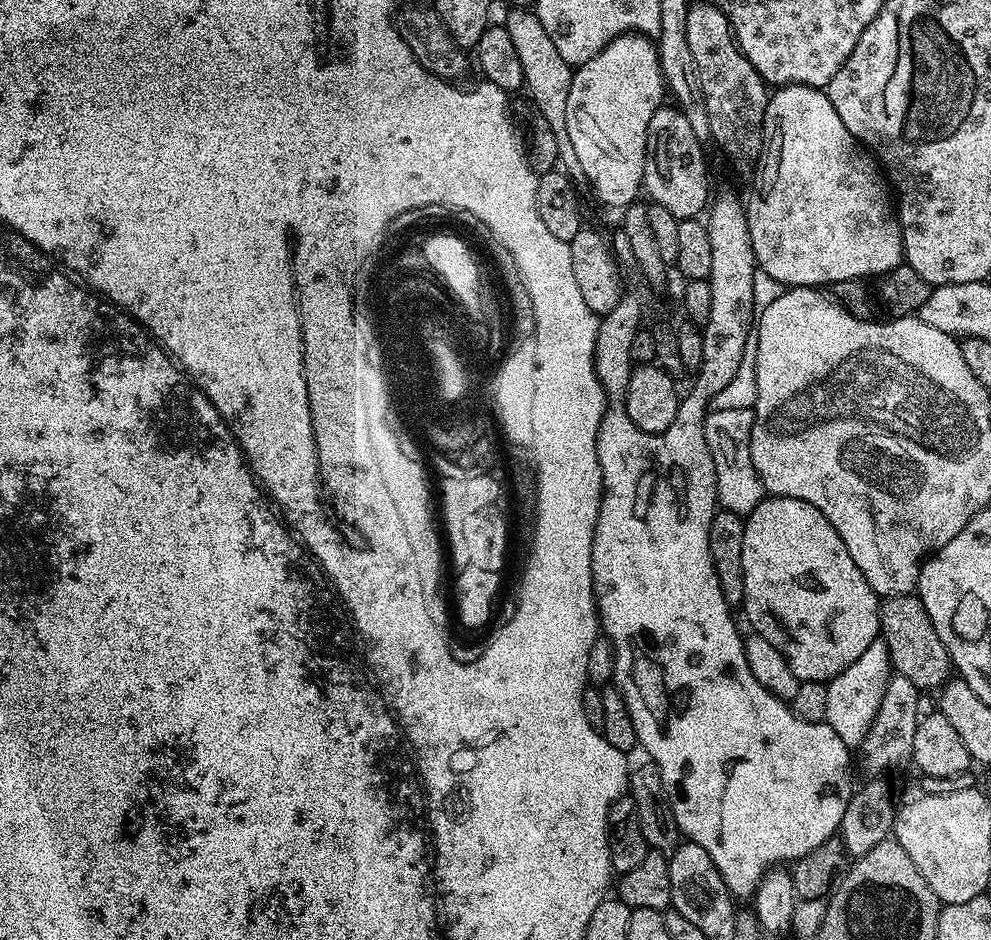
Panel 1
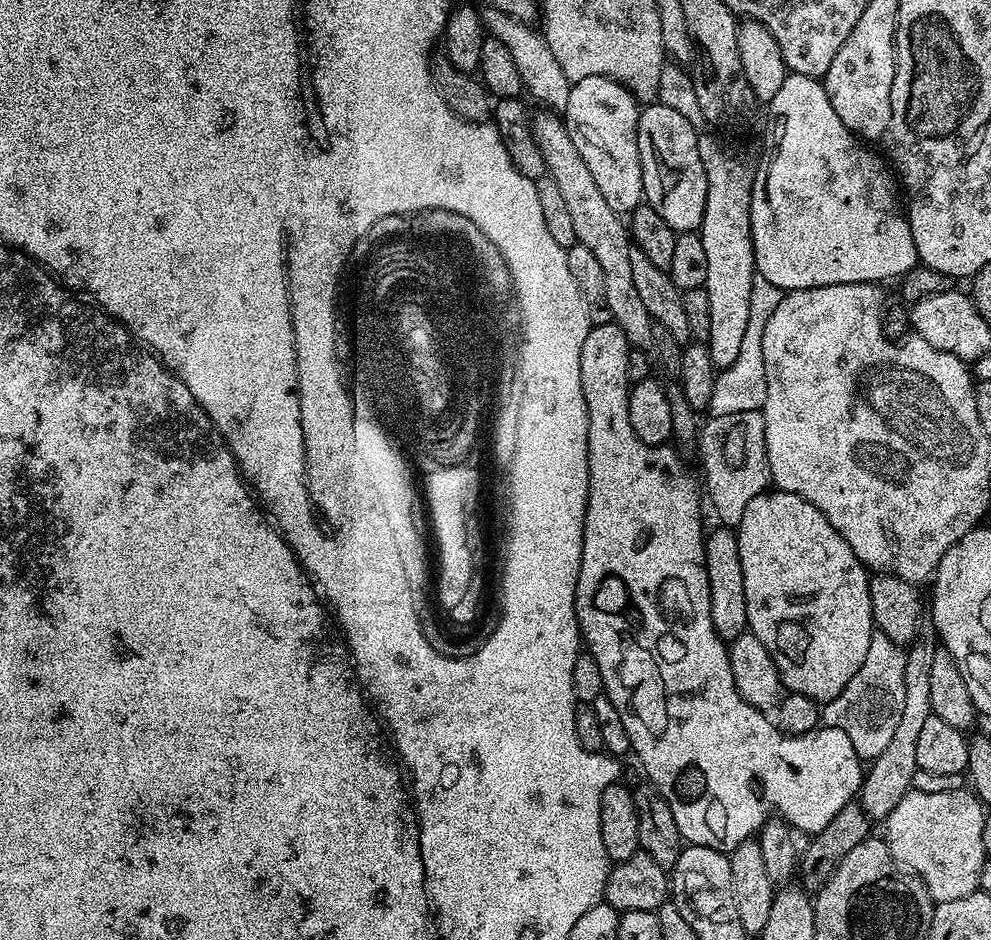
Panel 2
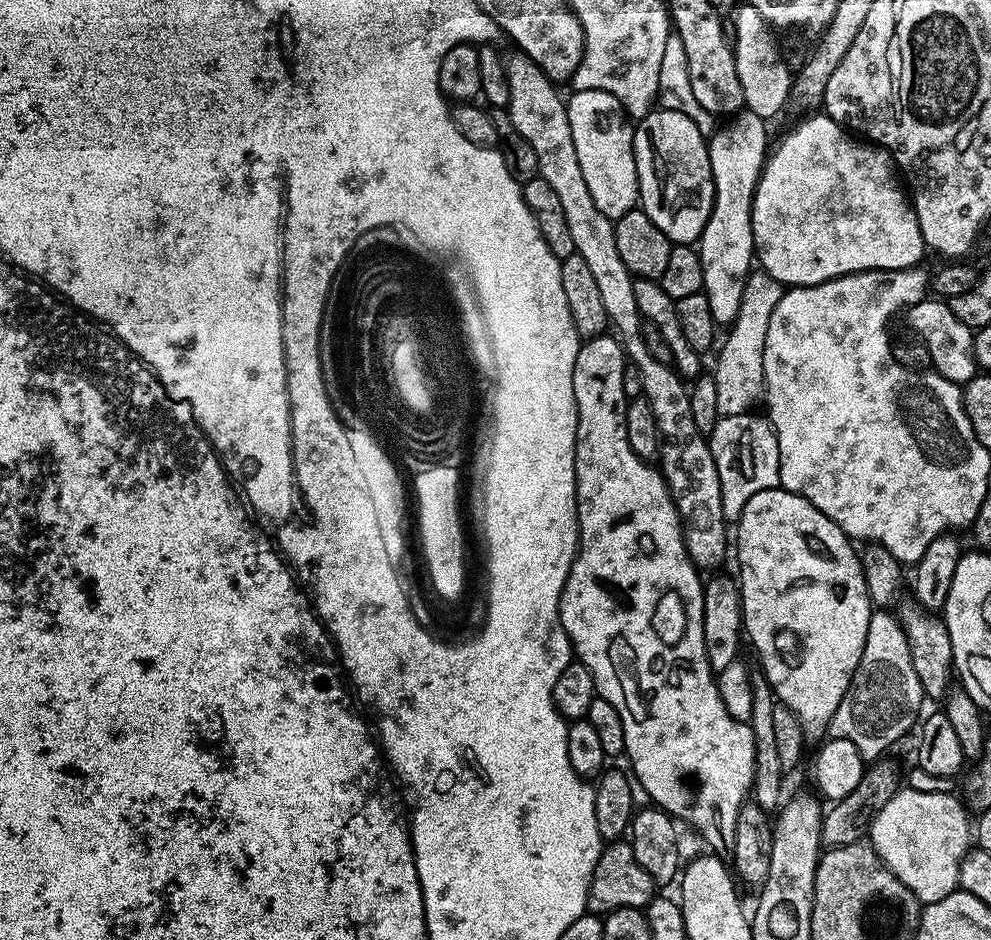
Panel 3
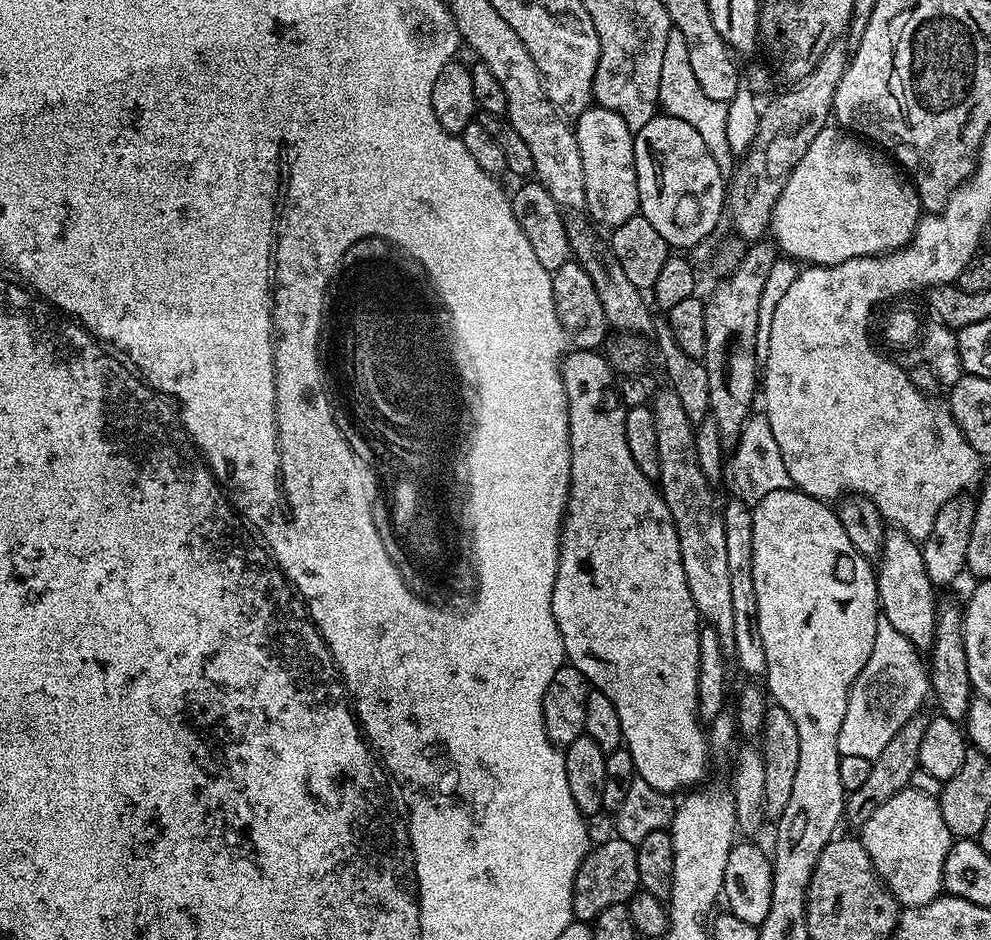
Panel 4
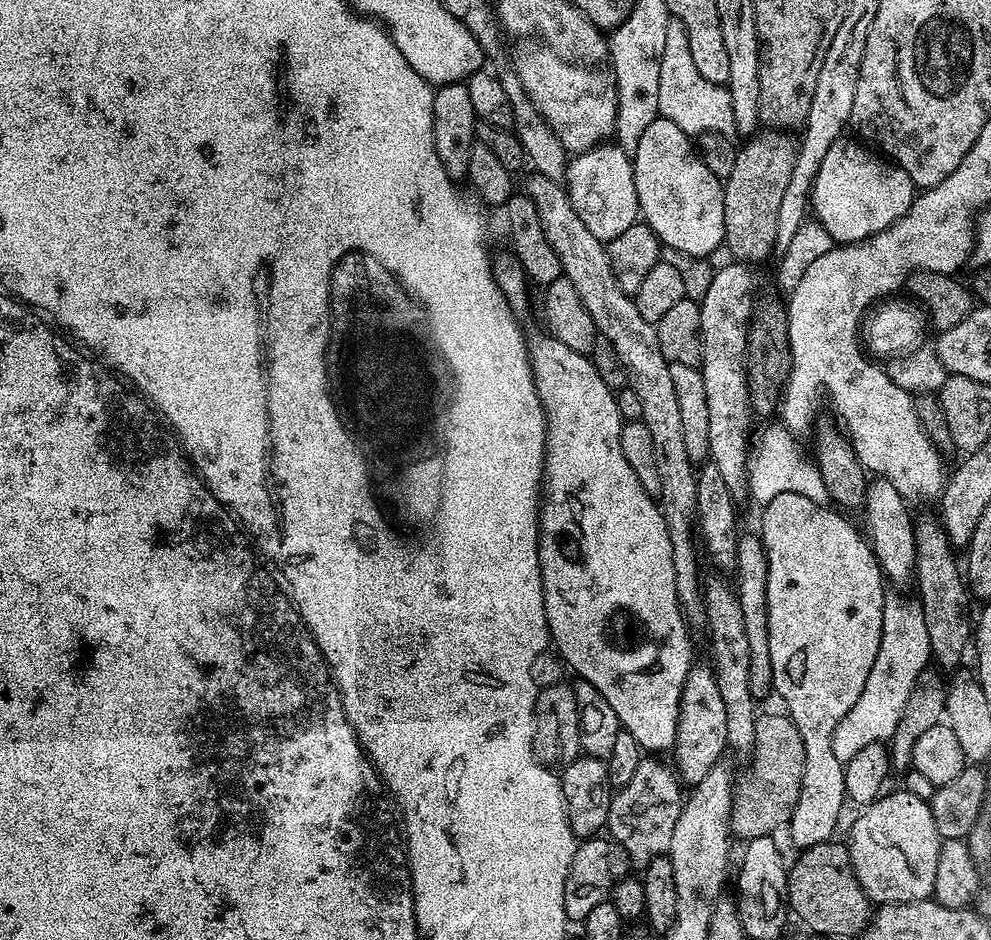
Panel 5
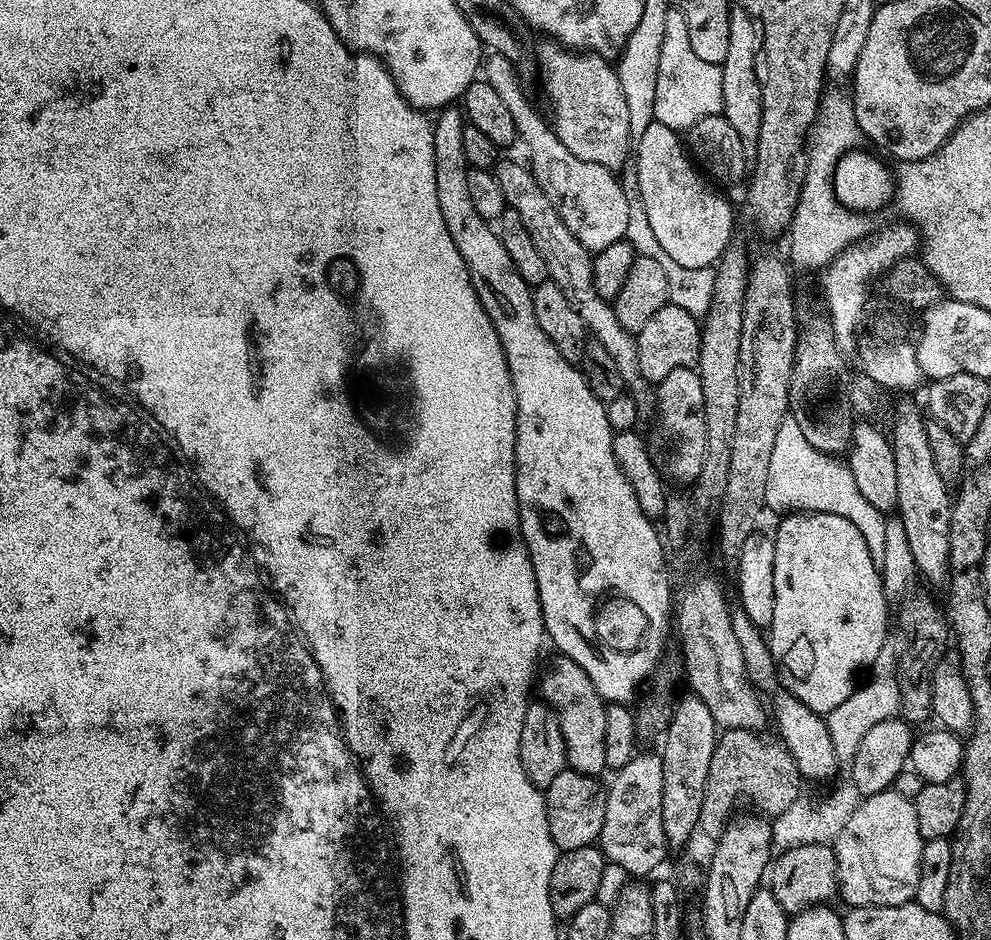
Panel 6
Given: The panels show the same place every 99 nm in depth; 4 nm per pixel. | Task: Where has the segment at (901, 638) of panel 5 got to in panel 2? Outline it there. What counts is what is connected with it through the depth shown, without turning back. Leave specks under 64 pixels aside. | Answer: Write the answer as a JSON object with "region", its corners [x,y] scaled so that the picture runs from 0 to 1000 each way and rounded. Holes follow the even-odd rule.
{"region":[[[881,671],[878,679],[878,691],[874,691],[874,700],[870,709],[866,709],[866,717],[854,726],[854,734],[846,738],[842,744],[835,746],[829,753],[829,770],[832,774],[845,774],[858,785],[862,798],[868,804],[869,810],[879,811],[883,809],[894,794],[898,794],[898,785],[902,785],[902,777],[910,765],[910,750],[914,747],[914,694],[911,688],[888,671]]]}

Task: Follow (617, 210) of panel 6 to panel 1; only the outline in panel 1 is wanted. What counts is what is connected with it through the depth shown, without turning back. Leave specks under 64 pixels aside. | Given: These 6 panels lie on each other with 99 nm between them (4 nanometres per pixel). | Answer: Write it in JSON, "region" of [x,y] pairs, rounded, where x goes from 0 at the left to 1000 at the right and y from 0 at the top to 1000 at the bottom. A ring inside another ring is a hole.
{"region":[[[631,36],[620,40],[614,46],[607,54],[599,57],[599,62],[595,62],[595,66],[584,69],[577,78],[577,86],[575,87],[575,98],[571,110],[571,137],[575,145],[575,150],[579,153],[579,161],[583,164],[584,176],[587,177],[587,183],[590,185],[592,198],[597,199],[597,204],[609,217],[615,217],[618,221],[629,223],[636,217],[643,216],[644,210],[647,207],[648,197],[650,195],[650,178],[652,177],[652,155],[654,154],[654,139],[656,138],[656,126],[660,126],[660,121],[668,114],[666,106],[672,102],[672,90],[670,88],[670,80],[666,73],[666,64],[662,60],[662,48],[655,39],[645,36]]]}

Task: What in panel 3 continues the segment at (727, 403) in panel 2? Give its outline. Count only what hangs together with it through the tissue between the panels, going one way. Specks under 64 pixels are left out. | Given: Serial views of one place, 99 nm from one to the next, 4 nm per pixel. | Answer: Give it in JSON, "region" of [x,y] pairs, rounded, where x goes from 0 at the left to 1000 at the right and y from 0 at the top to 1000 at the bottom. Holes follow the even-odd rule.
{"region":[[[760,287],[755,291],[755,299],[749,309],[749,326],[745,326],[745,338],[742,345],[734,350],[735,359],[726,367],[727,380],[723,383],[723,393],[716,399],[724,409],[725,436],[728,443],[756,440],[763,429],[768,429],[771,421],[771,390],[769,377],[773,368],[773,351],[777,347],[777,334],[781,326],[791,315],[792,303],[786,302],[777,290]]]}

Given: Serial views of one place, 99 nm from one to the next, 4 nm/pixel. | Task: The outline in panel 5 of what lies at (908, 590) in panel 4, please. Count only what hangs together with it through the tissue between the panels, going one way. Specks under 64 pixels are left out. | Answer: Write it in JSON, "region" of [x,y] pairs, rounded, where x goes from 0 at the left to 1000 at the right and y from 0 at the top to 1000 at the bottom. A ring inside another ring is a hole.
{"region":[[[881,510],[872,527],[870,548],[876,552],[874,570],[880,580],[892,616],[897,622],[912,621],[921,616],[924,607],[924,559],[922,549],[916,546],[917,533],[912,531],[897,511]]]}

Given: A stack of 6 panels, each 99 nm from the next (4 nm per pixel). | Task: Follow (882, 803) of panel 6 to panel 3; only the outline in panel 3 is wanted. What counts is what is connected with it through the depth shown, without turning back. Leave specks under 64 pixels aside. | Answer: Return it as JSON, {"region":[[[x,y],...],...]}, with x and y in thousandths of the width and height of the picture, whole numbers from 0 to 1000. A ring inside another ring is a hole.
{"region":[[[909,837],[896,850],[894,857],[886,862],[882,874],[878,879],[878,893],[882,904],[890,913],[890,917],[928,957],[929,963],[941,962],[955,951],[969,945],[969,922],[971,913],[979,904],[983,894],[983,877],[977,873],[978,861],[968,846],[960,843],[951,845],[930,845],[930,840]]]}

